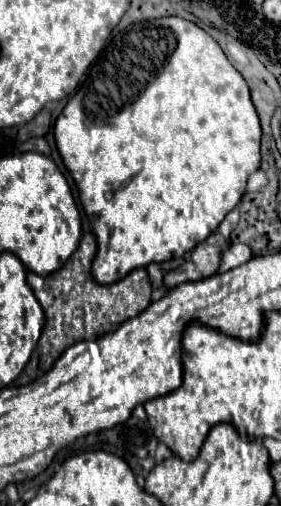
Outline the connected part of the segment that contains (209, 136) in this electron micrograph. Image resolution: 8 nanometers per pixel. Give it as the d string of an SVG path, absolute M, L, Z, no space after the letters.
M165 16L157 20L143 20L137 24L131 24L105 46L105 50L99 54L97 62L91 66L87 74L87 82L79 86L79 90L73 94L73 98L67 102L63 112L59 114L55 122L55 142L59 148L59 154L71 172L77 188L79 188L79 200L87 212L87 218L91 226L95 228L97 238L97 256L93 260L93 278L99 284L113 284L121 278L125 278L131 270L147 266L151 262L167 262L171 258L181 258L185 252L193 250L197 244L201 244L211 232L217 230L217 226L223 222L225 214L233 210L243 192L247 178L259 170L261 166L261 124L257 110L251 102L251 92L245 82L245 78L231 66L225 52L213 40L203 28L197 24L179 18L179 16Z

